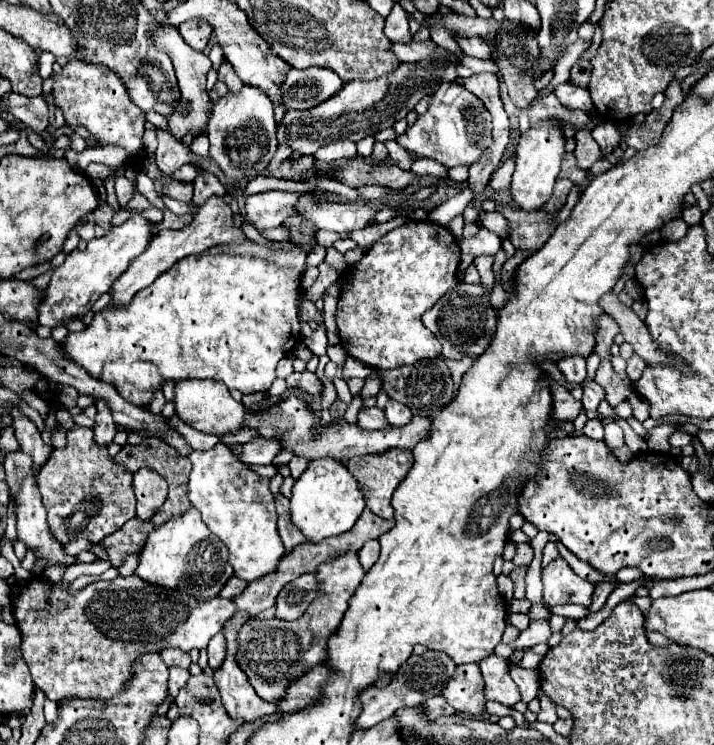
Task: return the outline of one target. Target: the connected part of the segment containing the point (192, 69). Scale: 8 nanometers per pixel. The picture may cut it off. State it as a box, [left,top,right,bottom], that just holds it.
[151,26,211,142]

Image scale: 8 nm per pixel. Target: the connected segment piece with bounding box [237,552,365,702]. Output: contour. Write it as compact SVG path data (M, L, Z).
M345 552L337 556L337 560L327 560L319 564L317 570L317 598L311 602L303 618L285 622L285 620L251 620L241 628L239 636L239 652L237 662L241 670L247 674L255 692L269 700L277 702L285 688L303 676L305 670L327 662L327 636L331 636L347 610L347 600L353 596L355 588L361 584L365 576L363 566L359 564L357 552Z

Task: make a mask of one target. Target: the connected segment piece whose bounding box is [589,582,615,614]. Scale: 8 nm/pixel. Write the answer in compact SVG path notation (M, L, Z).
M604 582L595 586L589 613L594 614L601 610L614 588L615 586L610 582Z

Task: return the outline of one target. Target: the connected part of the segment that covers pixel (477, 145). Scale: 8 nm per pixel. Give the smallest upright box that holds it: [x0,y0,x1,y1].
[397,82,491,168]

